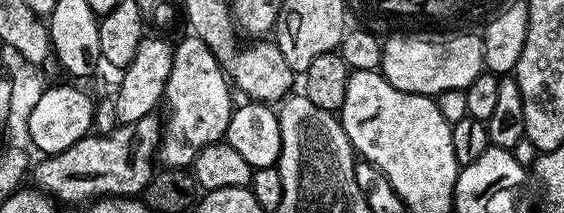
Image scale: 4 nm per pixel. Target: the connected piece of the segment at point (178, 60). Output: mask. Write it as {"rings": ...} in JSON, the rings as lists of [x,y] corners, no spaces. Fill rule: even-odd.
{"rings":[[[187,36],[175,43],[172,51],[172,67],[166,80],[162,99],[168,105],[168,122],[163,123],[158,158],[168,168],[188,168],[192,161],[210,144],[221,141],[227,135],[230,116],[234,109],[233,91],[224,67],[206,48],[201,38]]]}

